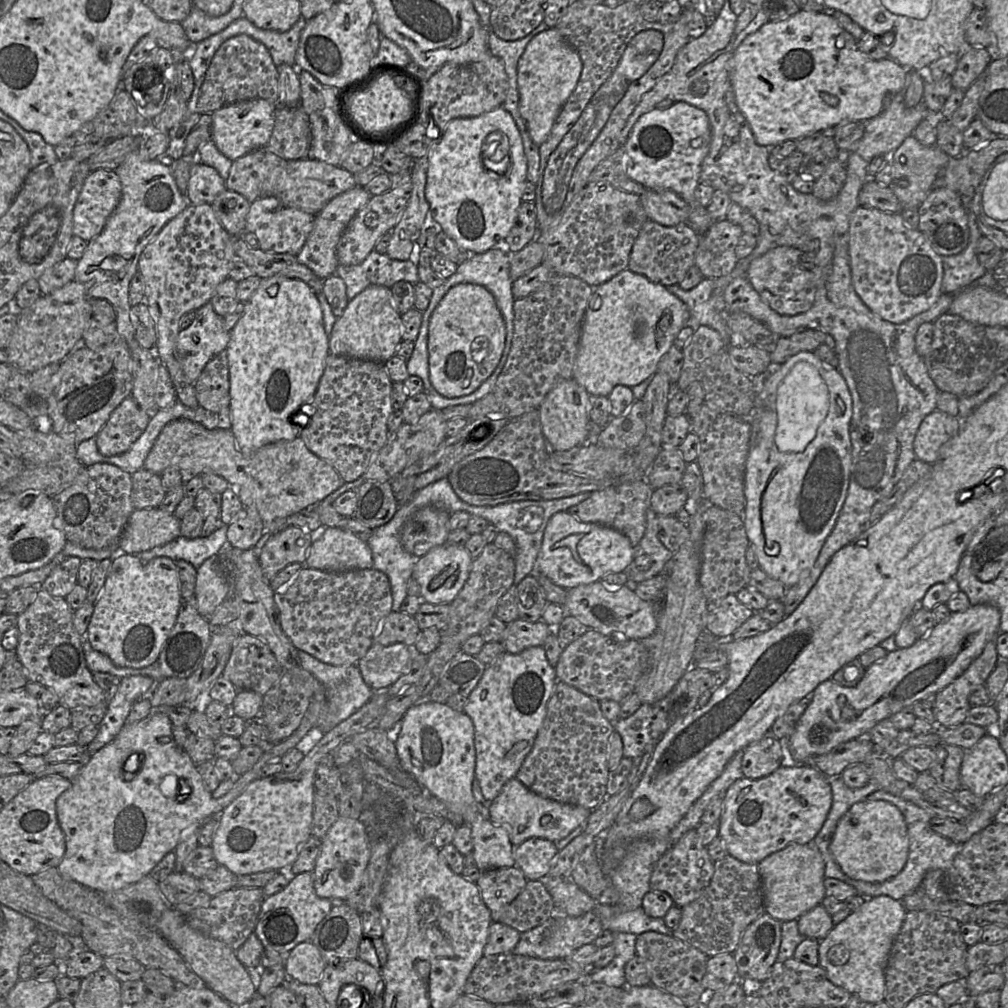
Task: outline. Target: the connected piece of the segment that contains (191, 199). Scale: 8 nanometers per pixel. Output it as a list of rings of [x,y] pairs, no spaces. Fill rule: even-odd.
[[[203,163],[191,164],[186,192],[188,203],[193,205],[211,204],[225,189],[225,181],[216,169]]]

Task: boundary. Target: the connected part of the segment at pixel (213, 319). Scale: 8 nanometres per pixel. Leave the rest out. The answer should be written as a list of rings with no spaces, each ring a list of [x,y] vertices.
[[[211,302],[196,310],[191,325],[179,331],[177,359],[190,382],[195,383],[207,362],[227,349],[230,332],[225,329],[223,318],[215,312]]]

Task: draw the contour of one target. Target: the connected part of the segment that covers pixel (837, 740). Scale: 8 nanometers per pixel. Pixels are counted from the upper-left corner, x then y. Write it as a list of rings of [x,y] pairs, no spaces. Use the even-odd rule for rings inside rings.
[[[970,605],[965,611],[951,612],[947,619],[936,623],[927,635],[918,638],[911,646],[888,652],[882,660],[865,669],[857,685],[845,687],[831,679],[823,681],[807,695],[810,696],[811,702],[798,720],[793,734],[786,741],[787,755],[796,764],[806,764],[813,757],[826,754],[841,743],[866,737],[879,721],[930,694],[936,694],[966,670],[982,653],[988,641],[995,640],[1000,633],[1000,617],[1000,612],[995,606]]]

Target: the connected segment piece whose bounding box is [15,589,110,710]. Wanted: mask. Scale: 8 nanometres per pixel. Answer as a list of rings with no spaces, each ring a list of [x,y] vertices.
[[[39,589],[33,603],[18,615],[19,639],[15,653],[24,667],[28,681],[38,682],[51,689],[59,698],[59,704],[71,710],[78,707],[93,707],[110,702],[110,695],[93,679],[89,670],[82,636],[73,626],[74,611],[65,598],[54,597]]]

